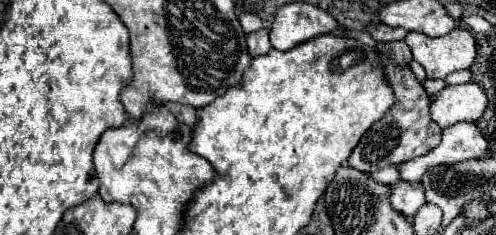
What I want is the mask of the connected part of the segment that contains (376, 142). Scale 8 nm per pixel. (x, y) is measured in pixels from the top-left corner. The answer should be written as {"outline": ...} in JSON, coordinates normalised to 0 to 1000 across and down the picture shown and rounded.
{"outline":[[[776,255],[776,315],[796,383],[796,443],[768,511],[760,511],[728,587],[712,655],[704,664],[704,706],[728,732],[756,732],[780,698],[813,698],[833,672],[845,672],[885,621],[889,604],[889,545],[881,519],[869,511],[865,443],[869,417],[861,409],[857,374],[841,349],[829,289],[796,289],[784,255]]]}

